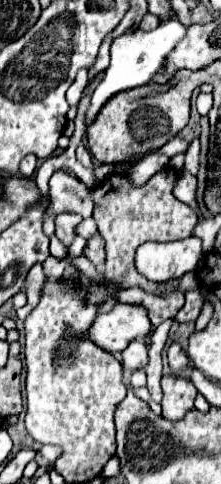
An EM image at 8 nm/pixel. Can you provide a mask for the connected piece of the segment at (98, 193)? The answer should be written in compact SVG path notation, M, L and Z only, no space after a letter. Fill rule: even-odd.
M163 170L163 172L155 174L141 188L133 188L129 184L129 180L121 174L111 174L95 190L91 190L91 196L95 200L99 234L103 236L105 250L107 250L105 278L115 280L123 288L141 286L141 288L147 288L149 292L163 292L163 284L151 284L149 280L143 280L143 276L139 276L139 272L135 272L131 260L133 260L139 244L145 244L149 240L171 242L171 240L183 240L183 238L191 236L199 218L191 206L179 202L173 196L173 192L171 192L173 184L175 184L173 170Z

